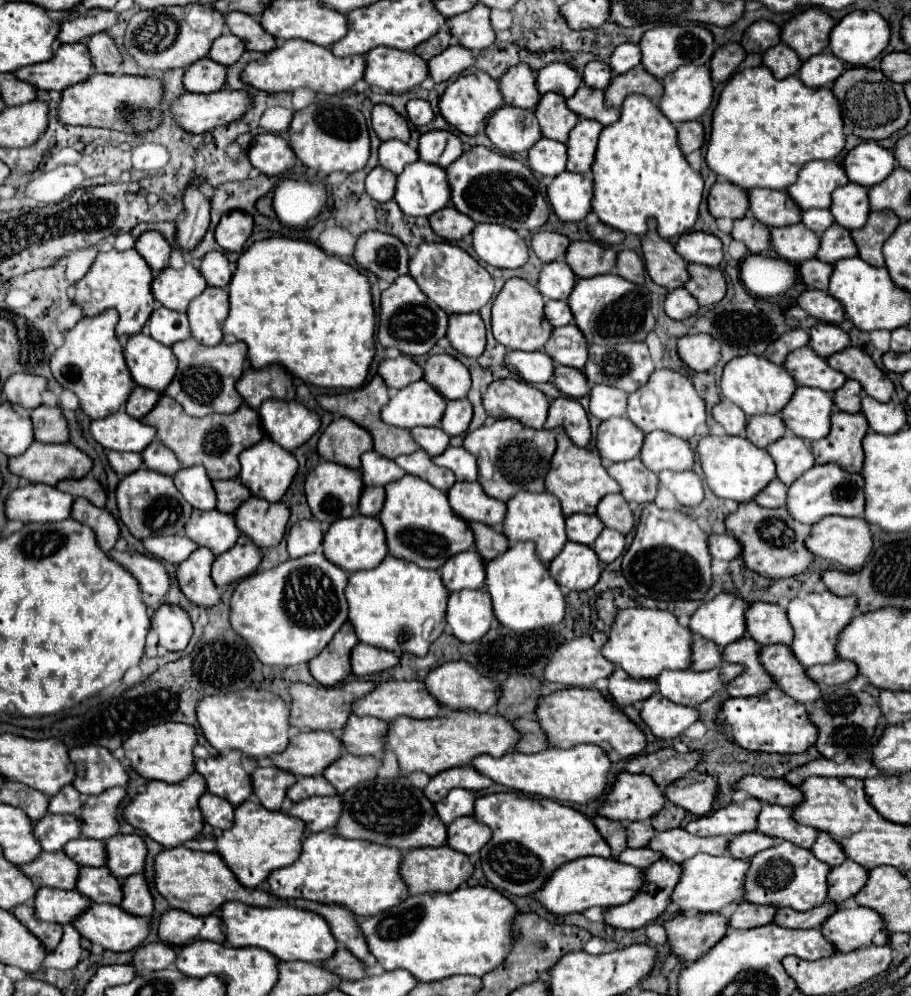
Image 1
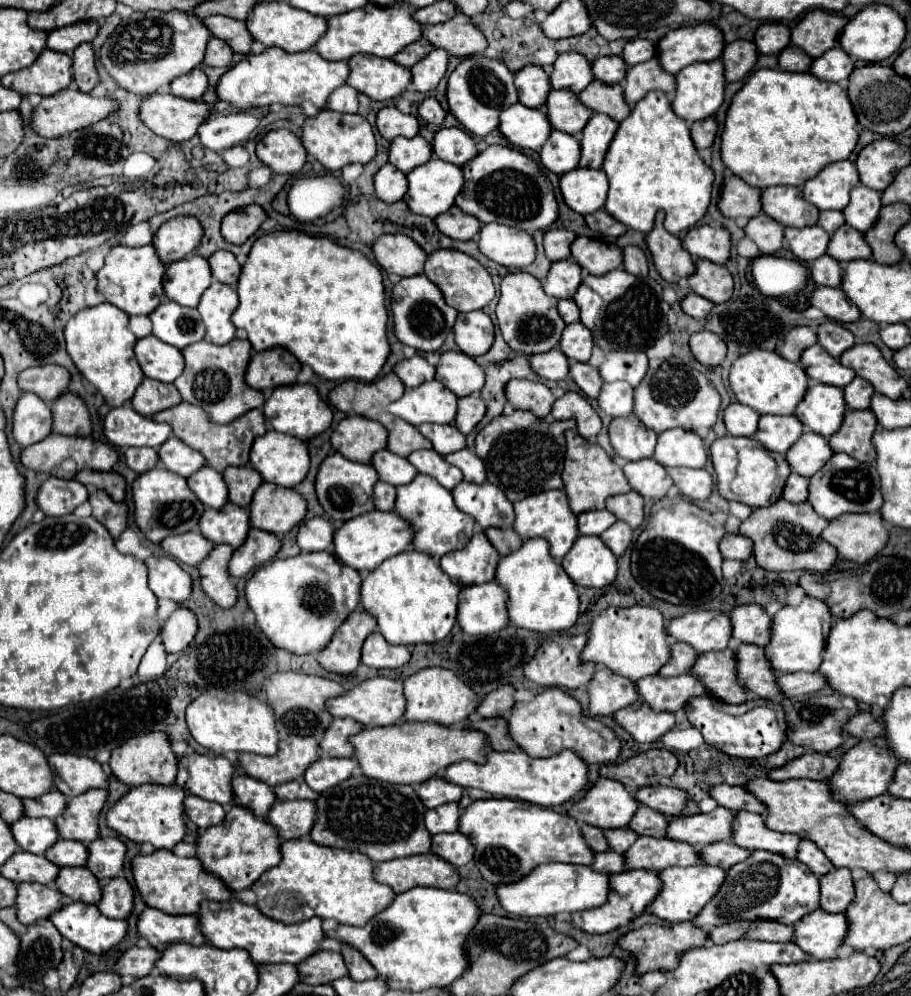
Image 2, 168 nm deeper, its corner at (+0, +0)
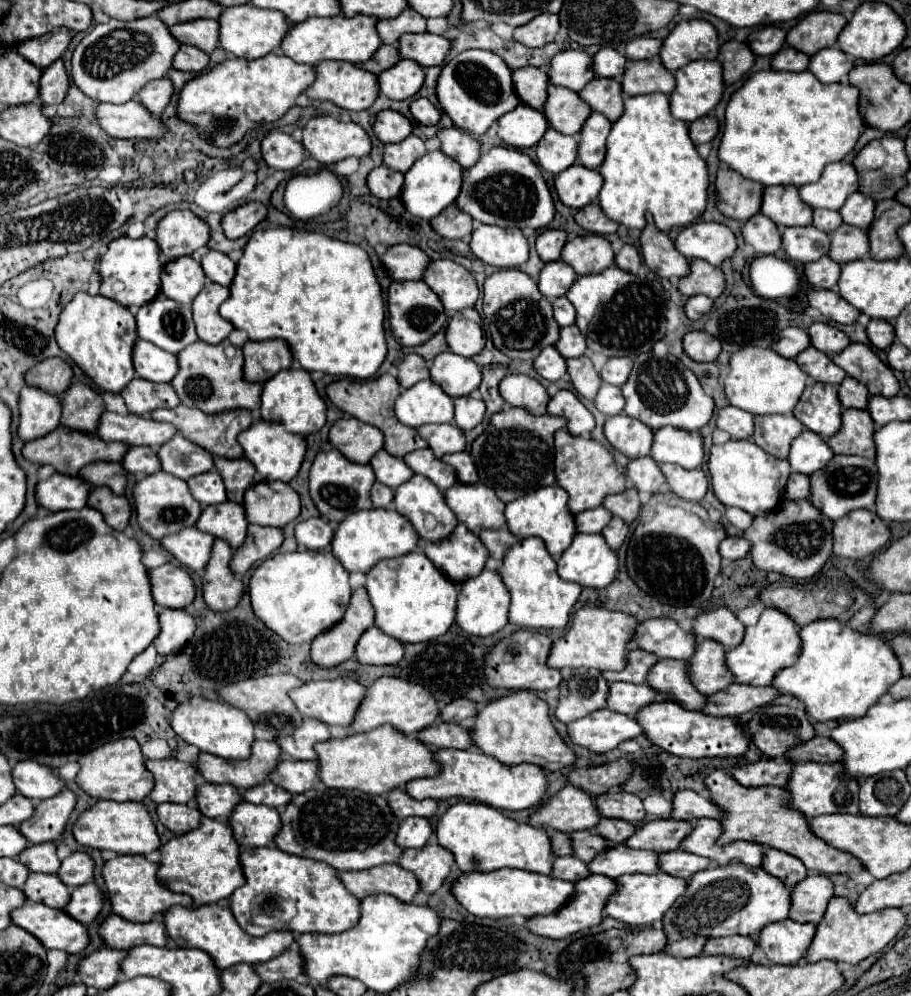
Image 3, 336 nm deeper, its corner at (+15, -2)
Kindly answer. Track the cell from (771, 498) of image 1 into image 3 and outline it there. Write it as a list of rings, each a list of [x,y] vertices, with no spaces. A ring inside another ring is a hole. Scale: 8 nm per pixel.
[[[791,474],[791,476],[789,476],[789,484],[787,484],[787,488],[785,488],[785,496],[791,498],[791,500],[807,498],[807,496],[809,496],[809,476]]]

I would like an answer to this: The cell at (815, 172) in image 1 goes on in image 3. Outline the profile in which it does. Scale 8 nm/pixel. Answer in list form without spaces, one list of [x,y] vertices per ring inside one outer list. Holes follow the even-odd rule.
[[[833,162],[823,170],[817,182],[801,186],[799,196],[811,208],[839,210],[845,198],[851,192],[855,192],[857,186],[859,186],[859,176],[855,168],[847,162]]]

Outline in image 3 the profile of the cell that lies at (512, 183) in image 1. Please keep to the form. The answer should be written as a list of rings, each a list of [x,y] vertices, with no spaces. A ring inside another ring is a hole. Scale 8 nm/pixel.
[[[489,148],[481,152],[481,160],[465,170],[461,192],[455,204],[481,224],[495,224],[501,228],[543,228],[553,220],[555,206],[541,170],[519,150]]]

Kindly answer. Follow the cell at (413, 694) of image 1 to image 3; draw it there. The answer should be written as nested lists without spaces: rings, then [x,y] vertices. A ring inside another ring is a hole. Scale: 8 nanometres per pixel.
[[[337,678],[337,680],[307,682],[301,688],[291,690],[289,696],[303,716],[321,720],[325,724],[349,726],[349,724],[353,724],[353,716],[357,714],[357,708],[361,706],[361,698],[365,698],[365,692],[367,692],[367,686],[357,684],[357,680],[353,680],[353,678]]]

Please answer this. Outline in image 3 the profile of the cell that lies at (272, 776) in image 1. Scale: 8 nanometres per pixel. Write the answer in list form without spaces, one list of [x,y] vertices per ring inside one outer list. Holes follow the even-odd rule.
[[[203,782],[197,786],[197,806],[203,816],[227,822],[233,814],[233,806],[241,802],[241,792],[229,784]]]

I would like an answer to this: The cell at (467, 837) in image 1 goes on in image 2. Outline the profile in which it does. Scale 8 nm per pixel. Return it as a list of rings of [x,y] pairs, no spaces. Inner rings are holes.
[[[458,832],[432,836],[430,852],[440,856],[442,860],[450,862],[454,868],[460,868],[474,858],[472,844],[468,842],[468,838],[464,838],[464,834],[458,834]]]

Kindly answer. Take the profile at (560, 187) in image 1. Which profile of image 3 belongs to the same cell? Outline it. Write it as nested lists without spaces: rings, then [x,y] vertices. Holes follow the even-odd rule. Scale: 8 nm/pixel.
[[[573,164],[555,176],[555,192],[559,200],[565,206],[577,208],[577,210],[597,202],[601,184],[603,180],[597,170],[589,170],[579,164]]]

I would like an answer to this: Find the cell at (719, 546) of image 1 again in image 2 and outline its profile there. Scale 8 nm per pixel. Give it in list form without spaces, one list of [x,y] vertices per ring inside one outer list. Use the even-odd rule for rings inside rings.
[[[726,534],[720,542],[720,552],[730,560],[748,560],[752,556],[752,540],[742,534]]]

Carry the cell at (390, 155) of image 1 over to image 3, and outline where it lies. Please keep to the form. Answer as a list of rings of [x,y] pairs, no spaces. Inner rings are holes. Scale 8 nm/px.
[[[409,136],[403,142],[397,144],[385,144],[385,154],[383,154],[383,164],[387,168],[393,168],[397,172],[407,172],[423,154],[425,154],[425,144],[417,136]]]

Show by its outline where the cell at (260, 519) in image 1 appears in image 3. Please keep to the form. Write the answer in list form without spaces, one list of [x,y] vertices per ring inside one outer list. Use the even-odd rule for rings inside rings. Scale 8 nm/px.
[[[259,482],[245,490],[243,508],[249,524],[283,528],[299,516],[299,494],[281,482]]]

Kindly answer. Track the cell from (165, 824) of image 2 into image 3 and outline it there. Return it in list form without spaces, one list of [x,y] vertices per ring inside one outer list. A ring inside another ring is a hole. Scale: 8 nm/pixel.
[[[97,800],[89,810],[85,810],[75,826],[73,834],[79,844],[99,850],[113,850],[115,854],[149,854],[161,846],[157,836],[155,822],[143,802],[115,802],[115,800]]]

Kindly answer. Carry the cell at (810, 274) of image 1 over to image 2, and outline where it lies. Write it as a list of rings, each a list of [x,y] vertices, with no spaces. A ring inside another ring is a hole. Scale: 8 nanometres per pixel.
[[[832,256],[816,258],[810,264],[810,276],[818,286],[840,286],[842,284],[842,264]]]

